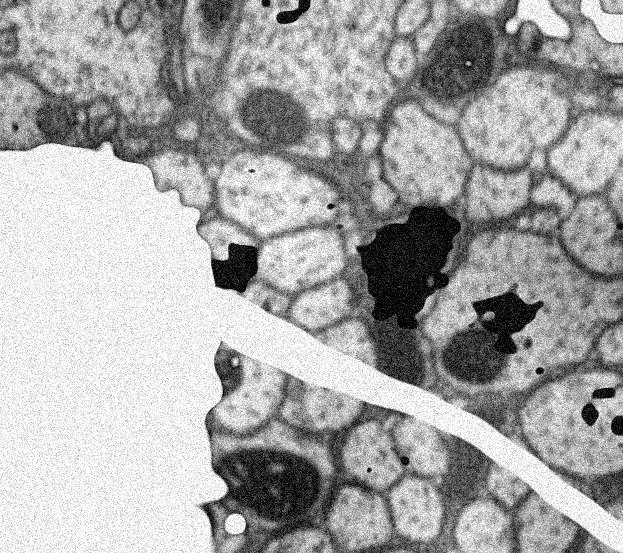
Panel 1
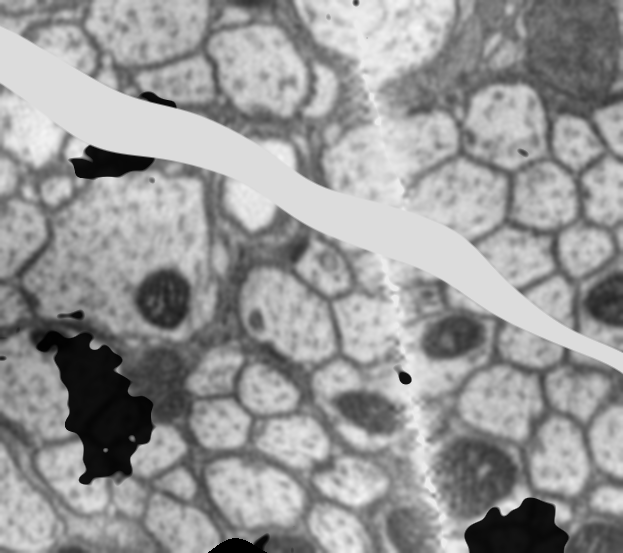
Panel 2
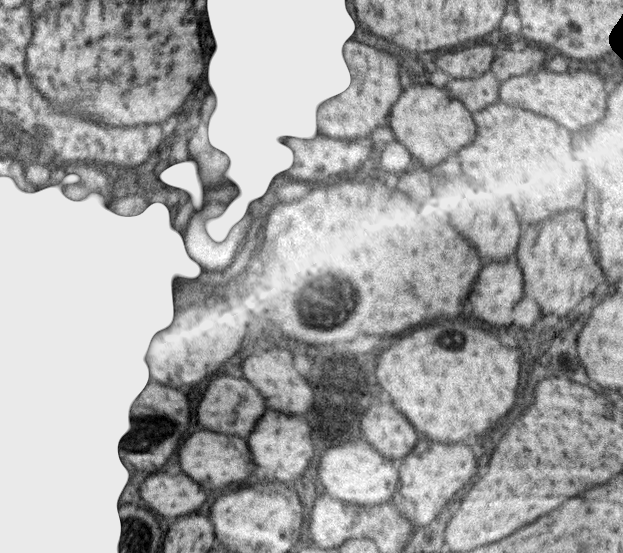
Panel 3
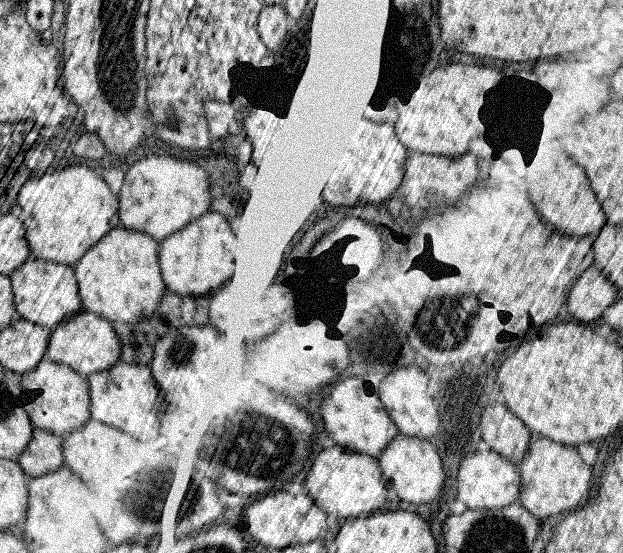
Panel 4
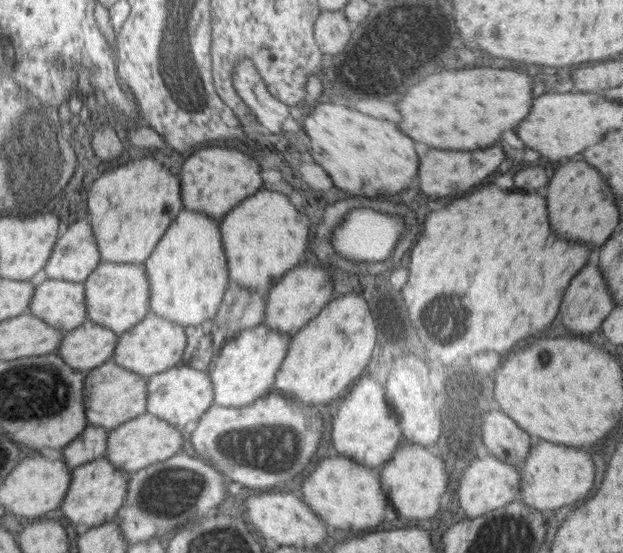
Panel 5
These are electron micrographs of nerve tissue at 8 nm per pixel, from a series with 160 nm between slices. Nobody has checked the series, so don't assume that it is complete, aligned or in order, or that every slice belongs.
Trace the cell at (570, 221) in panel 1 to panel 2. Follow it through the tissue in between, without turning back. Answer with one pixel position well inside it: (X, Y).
(15, 232)

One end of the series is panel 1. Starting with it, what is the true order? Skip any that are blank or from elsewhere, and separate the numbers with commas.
1, 4, 5, 3, 2

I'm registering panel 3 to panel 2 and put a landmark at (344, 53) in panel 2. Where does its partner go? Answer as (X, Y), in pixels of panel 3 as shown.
(150, 129)

